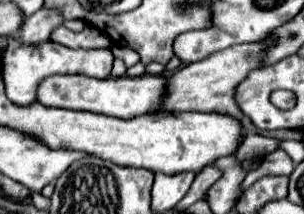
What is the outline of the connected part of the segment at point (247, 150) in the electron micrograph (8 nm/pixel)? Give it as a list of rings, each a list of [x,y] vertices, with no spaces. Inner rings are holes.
[[[251,134],[246,137],[244,142],[236,151],[236,158],[240,163],[247,159],[260,156],[264,157],[272,153],[279,147],[280,140],[271,137],[265,137],[259,134]]]

